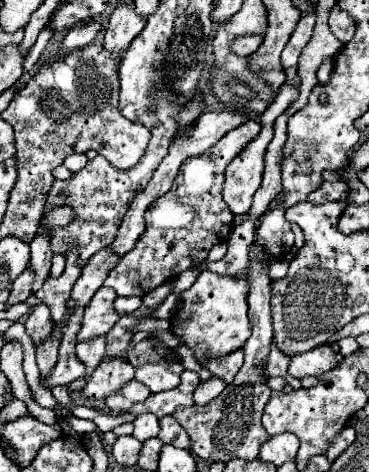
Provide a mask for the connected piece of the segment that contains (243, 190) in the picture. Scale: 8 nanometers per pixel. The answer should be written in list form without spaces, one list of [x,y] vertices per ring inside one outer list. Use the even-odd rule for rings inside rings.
[[[284,86],[280,88],[280,98],[276,98],[276,102],[272,102],[270,108],[264,110],[264,114],[260,116],[262,120],[262,132],[248,144],[248,148],[244,148],[236,158],[234,162],[228,166],[226,170],[226,182],[224,182],[224,202],[228,204],[230,212],[234,216],[240,216],[240,214],[248,214],[250,206],[252,206],[252,196],[254,192],[260,188],[260,182],[262,182],[262,170],[264,170],[264,150],[268,146],[268,142],[272,140],[272,128],[274,128],[274,120],[296,100],[296,90],[292,90],[292,86]]]

